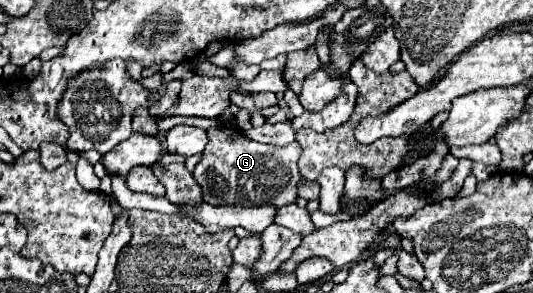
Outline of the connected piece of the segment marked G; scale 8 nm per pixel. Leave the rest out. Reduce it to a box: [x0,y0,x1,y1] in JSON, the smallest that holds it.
[194,125,302,205]

